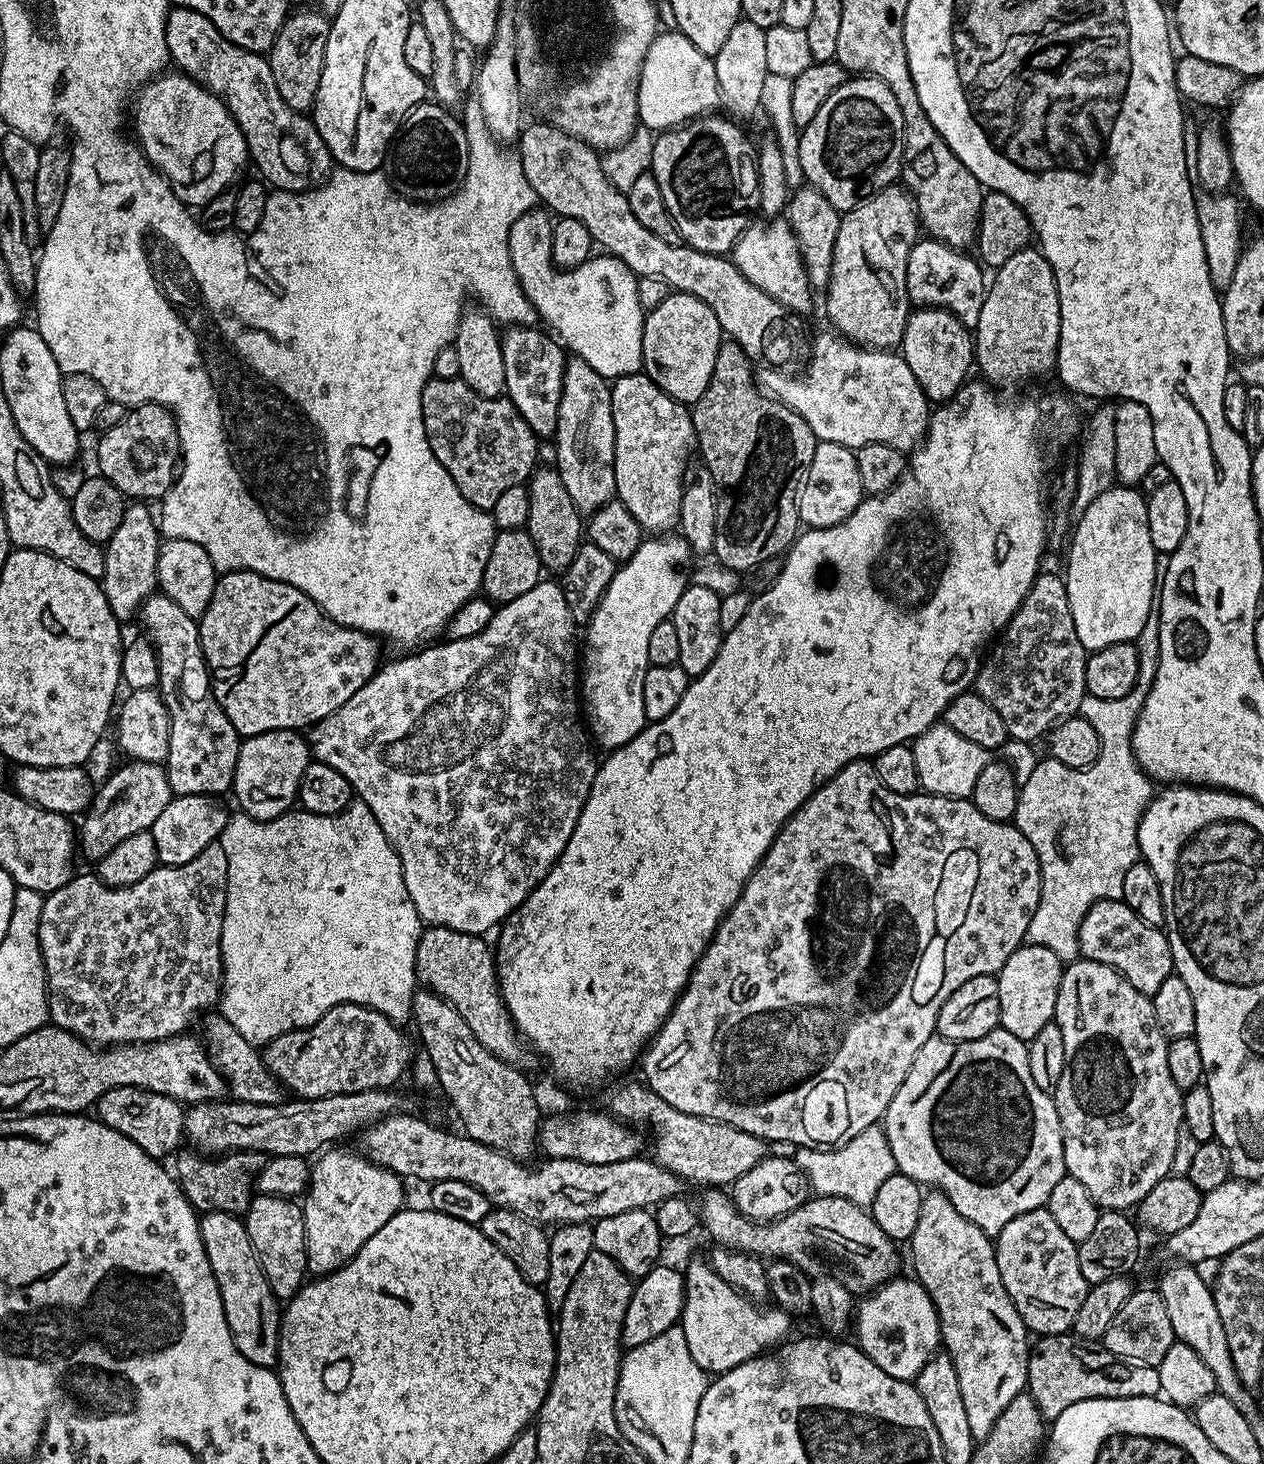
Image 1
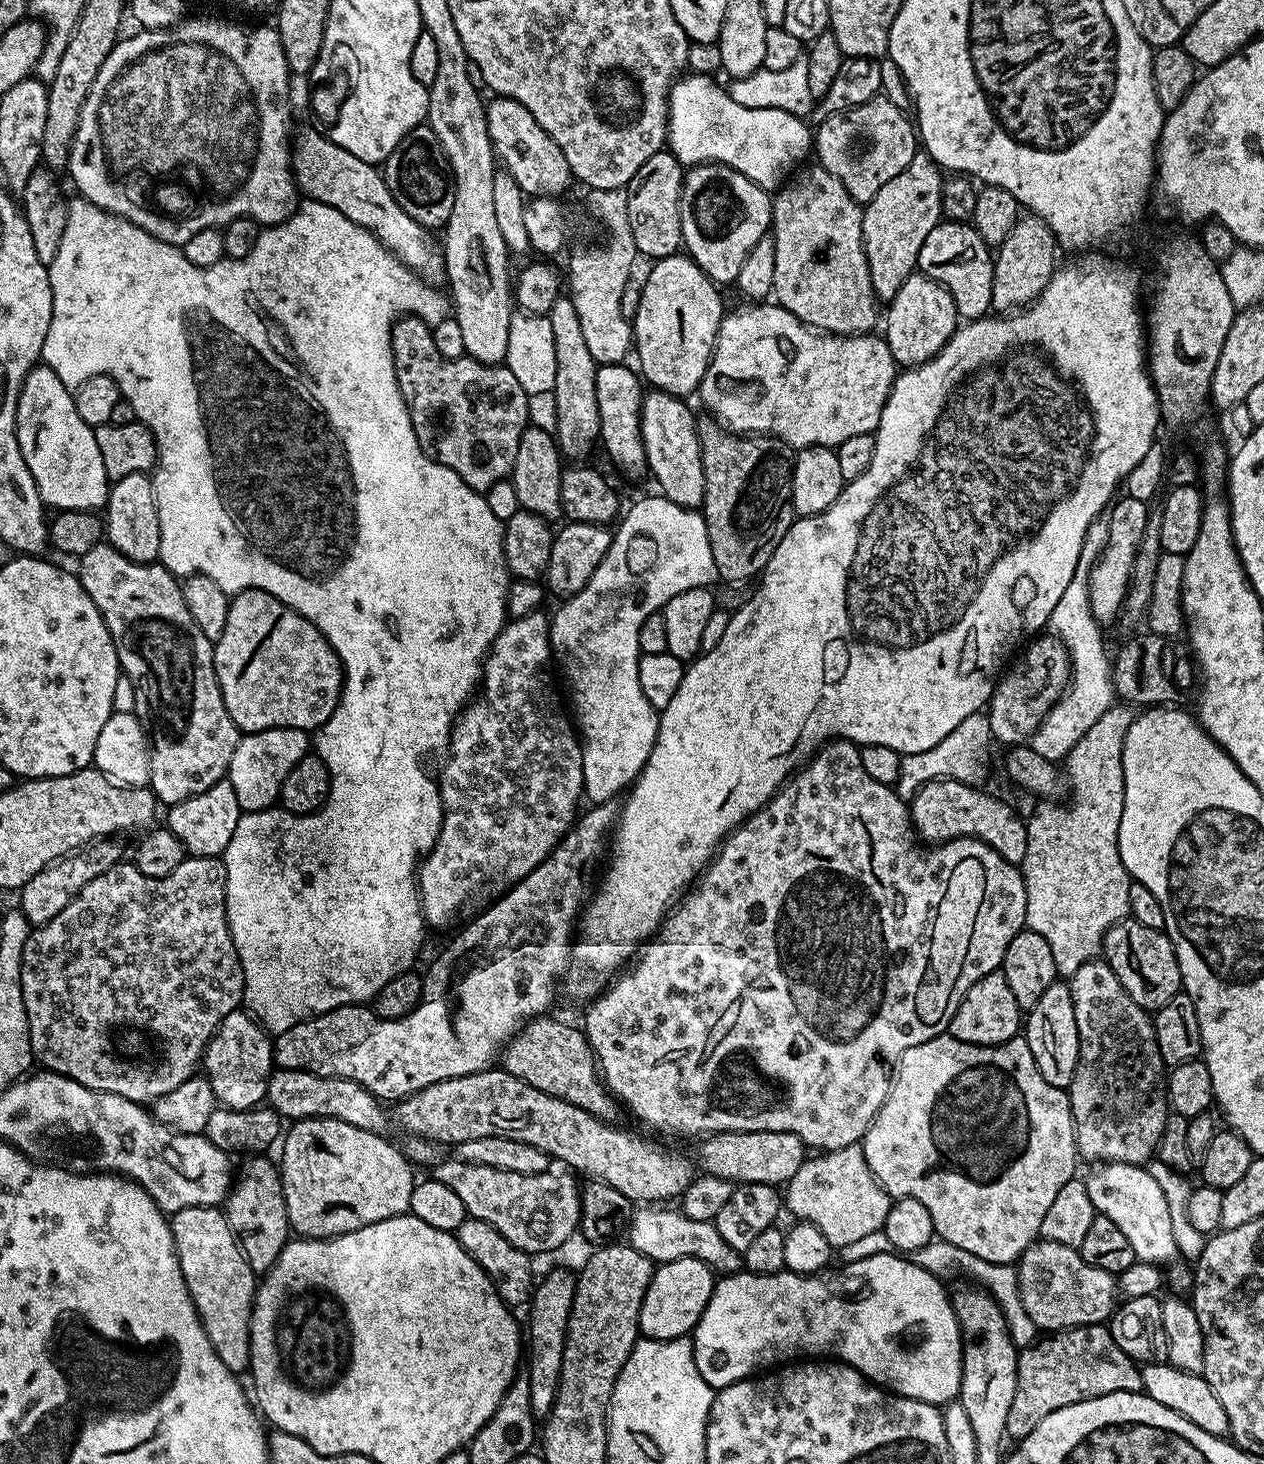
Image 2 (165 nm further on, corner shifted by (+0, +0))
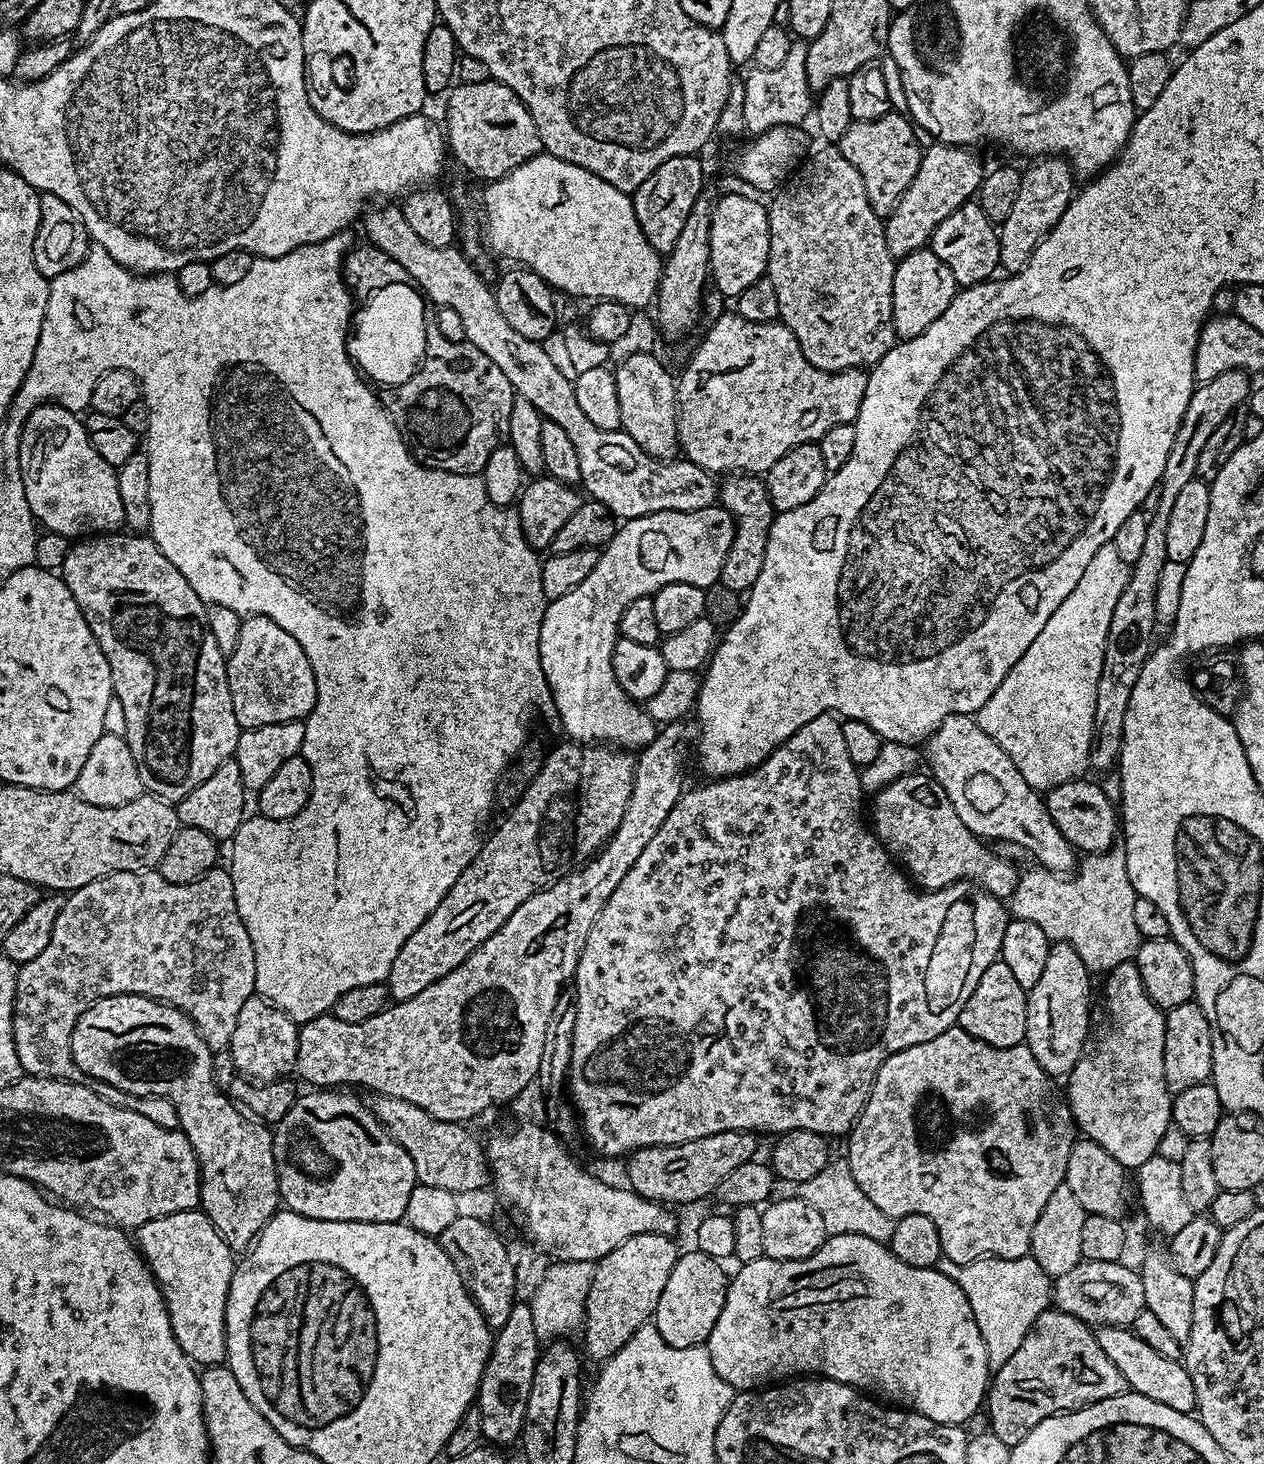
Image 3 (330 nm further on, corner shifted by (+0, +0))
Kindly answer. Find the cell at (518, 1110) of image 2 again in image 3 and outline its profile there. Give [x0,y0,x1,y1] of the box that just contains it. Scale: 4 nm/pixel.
[627,1132,757,1206]

